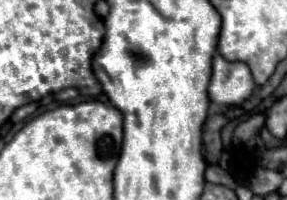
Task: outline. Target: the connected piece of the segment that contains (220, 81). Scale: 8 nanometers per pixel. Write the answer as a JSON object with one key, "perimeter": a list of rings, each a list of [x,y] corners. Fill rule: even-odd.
{"perimeter":[[[220,53],[212,61],[208,97],[216,105],[242,105],[254,91],[254,79],[246,63],[230,63]]]}

